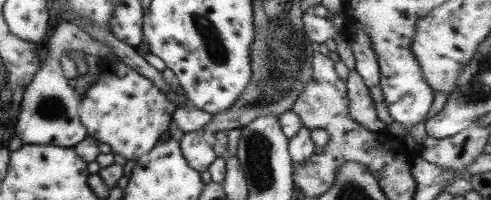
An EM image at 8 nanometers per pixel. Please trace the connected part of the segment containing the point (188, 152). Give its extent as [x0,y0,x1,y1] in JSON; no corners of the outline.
[178,131,215,172]

